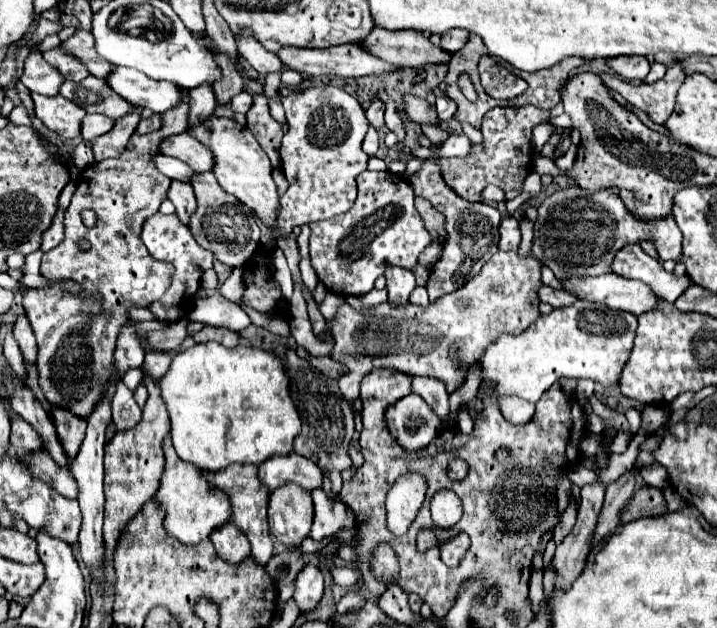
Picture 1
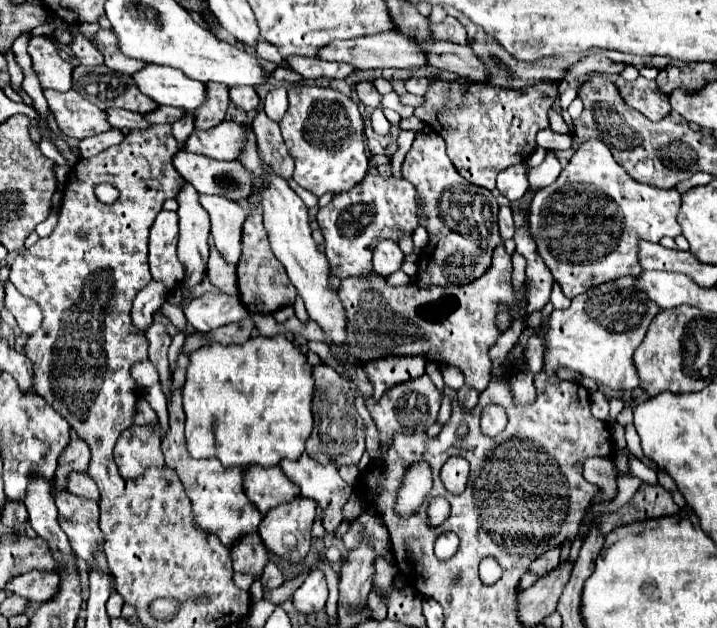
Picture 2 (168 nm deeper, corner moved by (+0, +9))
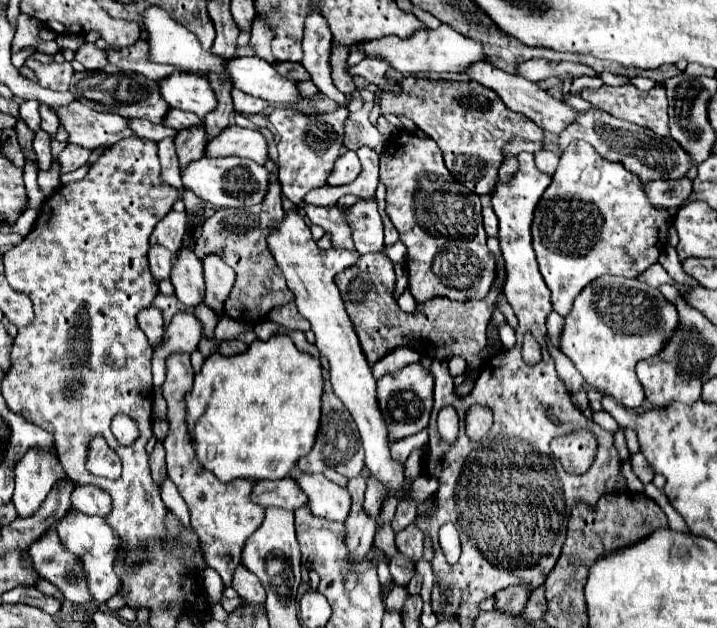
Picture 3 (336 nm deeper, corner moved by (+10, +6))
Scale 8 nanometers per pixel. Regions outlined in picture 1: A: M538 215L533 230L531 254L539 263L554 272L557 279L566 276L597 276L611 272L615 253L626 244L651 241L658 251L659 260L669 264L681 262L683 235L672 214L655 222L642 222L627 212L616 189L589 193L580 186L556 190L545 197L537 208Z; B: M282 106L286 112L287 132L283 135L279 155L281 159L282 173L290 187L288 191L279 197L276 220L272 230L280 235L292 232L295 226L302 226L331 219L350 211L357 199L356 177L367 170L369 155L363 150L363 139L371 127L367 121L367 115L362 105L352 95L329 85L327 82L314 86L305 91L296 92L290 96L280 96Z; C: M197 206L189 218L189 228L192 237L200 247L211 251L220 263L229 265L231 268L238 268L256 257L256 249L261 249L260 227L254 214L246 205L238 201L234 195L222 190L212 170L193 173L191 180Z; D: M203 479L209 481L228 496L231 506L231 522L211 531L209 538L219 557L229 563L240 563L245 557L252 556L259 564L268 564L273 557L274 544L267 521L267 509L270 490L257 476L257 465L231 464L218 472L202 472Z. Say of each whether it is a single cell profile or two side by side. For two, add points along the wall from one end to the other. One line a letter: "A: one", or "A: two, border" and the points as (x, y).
A: one
B: one
C: one
D: two, border (230, 522), (233, 522), (245, 534), (249, 542), (251, 555)

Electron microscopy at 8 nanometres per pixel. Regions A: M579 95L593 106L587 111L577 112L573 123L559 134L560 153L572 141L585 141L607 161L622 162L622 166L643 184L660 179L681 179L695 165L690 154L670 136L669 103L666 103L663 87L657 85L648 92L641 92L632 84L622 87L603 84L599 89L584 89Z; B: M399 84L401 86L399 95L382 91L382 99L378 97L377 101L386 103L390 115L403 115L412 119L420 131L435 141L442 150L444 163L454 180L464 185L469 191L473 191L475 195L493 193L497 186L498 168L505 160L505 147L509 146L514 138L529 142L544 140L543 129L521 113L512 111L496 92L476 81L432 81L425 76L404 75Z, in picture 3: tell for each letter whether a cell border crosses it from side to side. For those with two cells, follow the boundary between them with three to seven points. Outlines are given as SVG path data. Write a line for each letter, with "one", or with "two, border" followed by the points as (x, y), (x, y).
A: two, border (592, 106), (603, 108), (618, 118), (642, 127), (646, 126), (660, 135), (669, 136)
B: one

